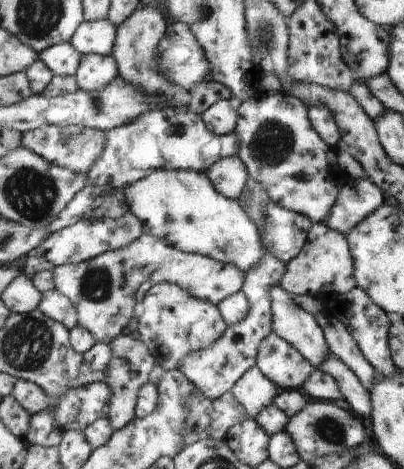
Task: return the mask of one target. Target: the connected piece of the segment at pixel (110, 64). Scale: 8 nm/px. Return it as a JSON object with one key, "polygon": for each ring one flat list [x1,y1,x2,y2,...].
{"polygon":[[87,54,81,56,75,79,83,91,99,91,107,87,119,74,114,57,110,55]]}

